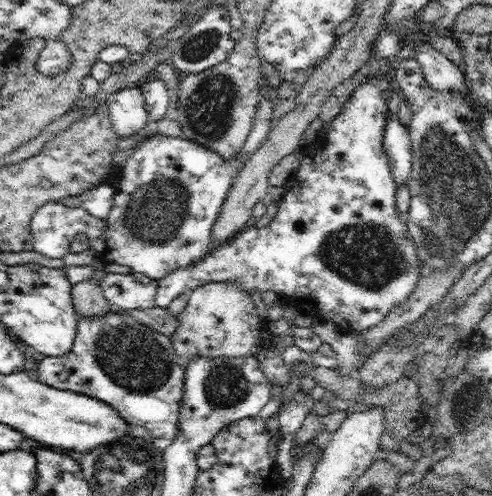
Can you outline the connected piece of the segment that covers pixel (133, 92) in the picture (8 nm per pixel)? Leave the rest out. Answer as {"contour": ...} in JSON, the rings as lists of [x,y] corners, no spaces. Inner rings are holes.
{"contour":[[[139,87],[121,88],[106,102],[112,128],[124,138],[140,133],[150,118]]]}

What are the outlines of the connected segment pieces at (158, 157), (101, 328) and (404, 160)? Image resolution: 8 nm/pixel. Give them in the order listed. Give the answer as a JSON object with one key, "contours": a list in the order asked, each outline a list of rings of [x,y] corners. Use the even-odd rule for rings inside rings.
{"contours":[[[[260,96],[250,134],[242,150],[234,158],[228,158],[228,160],[211,148],[200,146],[185,136],[155,134],[145,137],[133,148],[132,154],[122,167],[118,182],[114,186],[114,202],[108,216],[98,219],[88,214],[82,206],[71,208],[63,202],[47,202],[34,213],[31,220],[33,250],[48,258],[63,258],[71,252],[70,244],[74,236],[83,234],[90,241],[90,249],[102,264],[117,270],[141,272],[157,281],[162,280],[166,274],[174,272],[176,268],[186,268],[188,264],[200,260],[212,249],[212,229],[235,176],[248,156],[269,135],[272,128],[270,122],[273,113],[272,104],[274,103]]],[[[114,309],[102,317],[77,317],[77,332],[72,350],[64,357],[46,356],[40,360],[37,381],[60,390],[73,390],[104,401],[126,419],[128,424],[144,426],[152,439],[174,439],[179,432],[180,404],[184,394],[186,370],[174,348],[172,336],[153,331],[150,327]]],[[[386,112],[386,128],[384,128],[383,147],[386,151],[392,176],[397,186],[408,185],[412,172],[412,145],[408,129],[403,122],[394,117],[394,113]]]]}

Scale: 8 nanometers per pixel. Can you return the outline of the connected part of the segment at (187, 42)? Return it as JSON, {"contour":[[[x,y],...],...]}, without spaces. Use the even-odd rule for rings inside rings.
{"contour":[[[211,6],[205,13],[202,13],[198,20],[176,42],[171,44],[173,49],[171,58],[177,73],[180,76],[196,74],[196,72],[204,72],[206,68],[212,68],[224,62],[235,45],[235,41],[230,37],[232,29],[226,6]]]}

